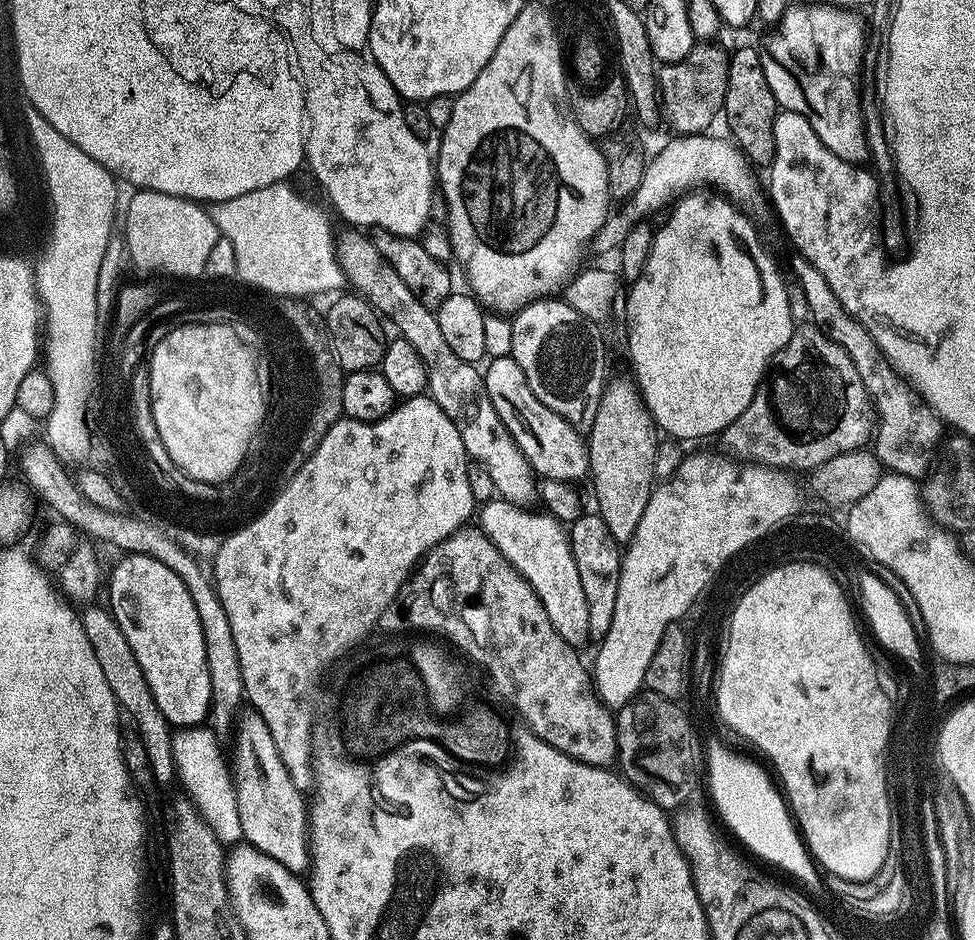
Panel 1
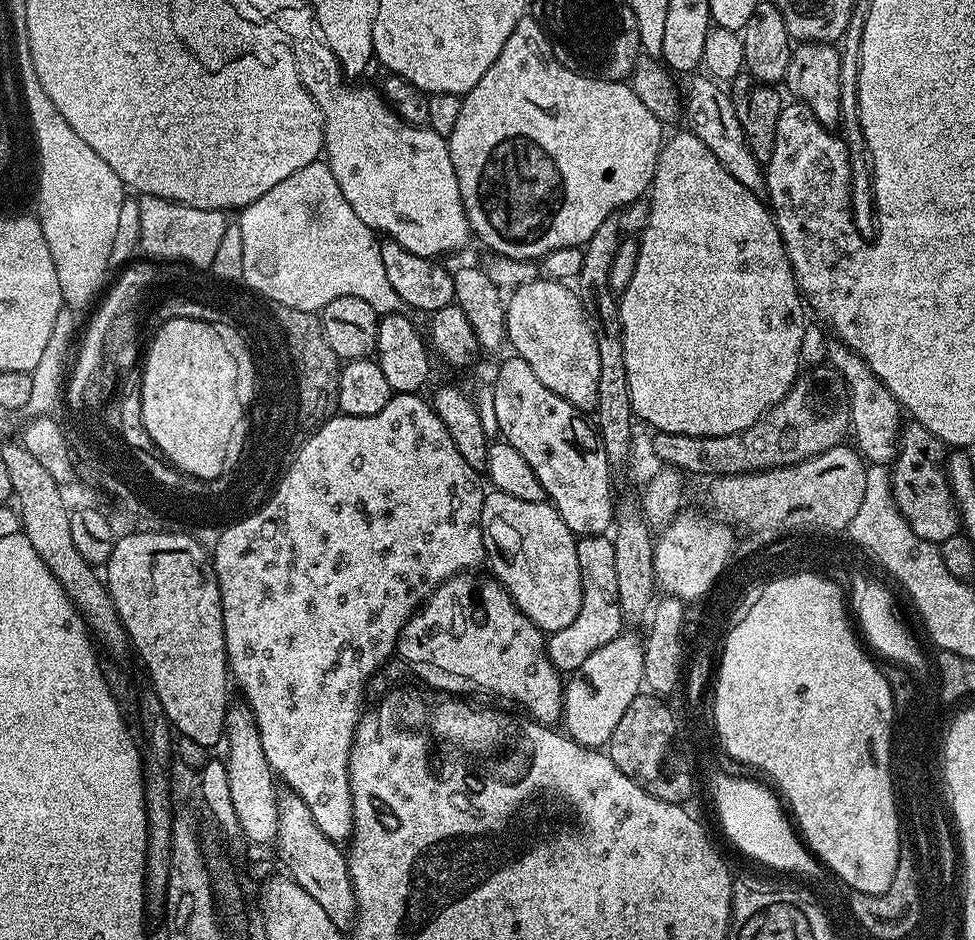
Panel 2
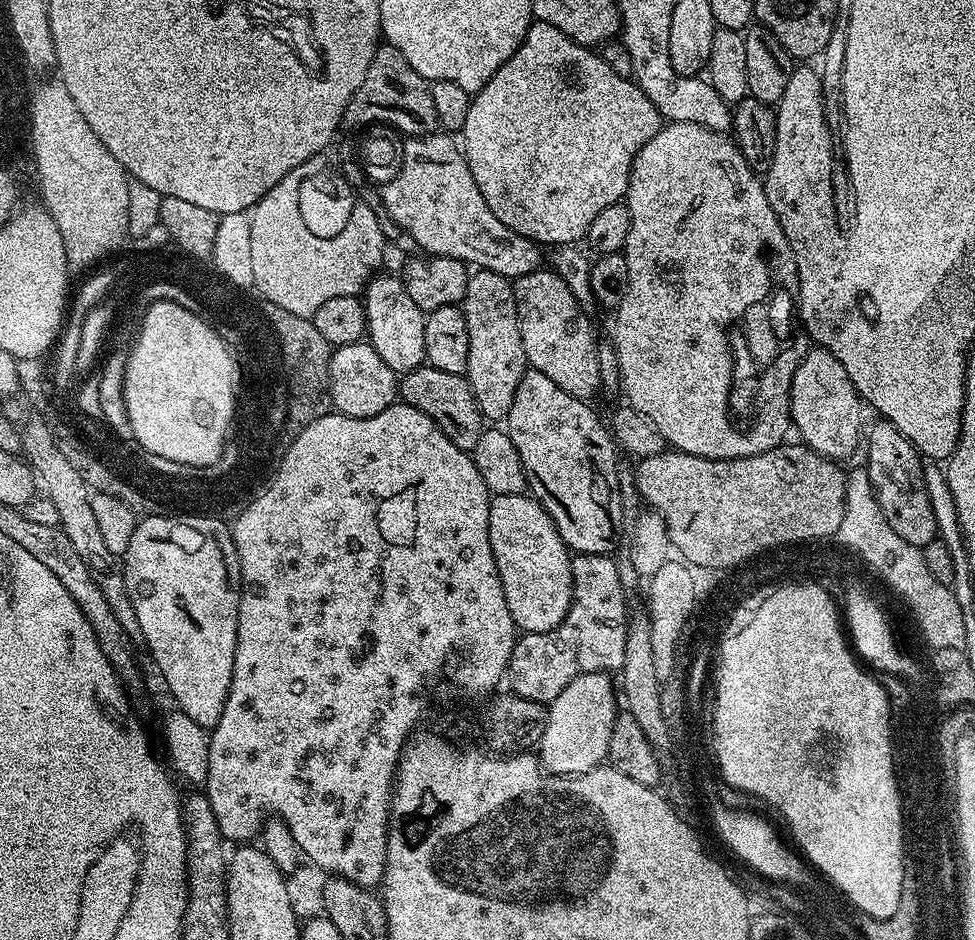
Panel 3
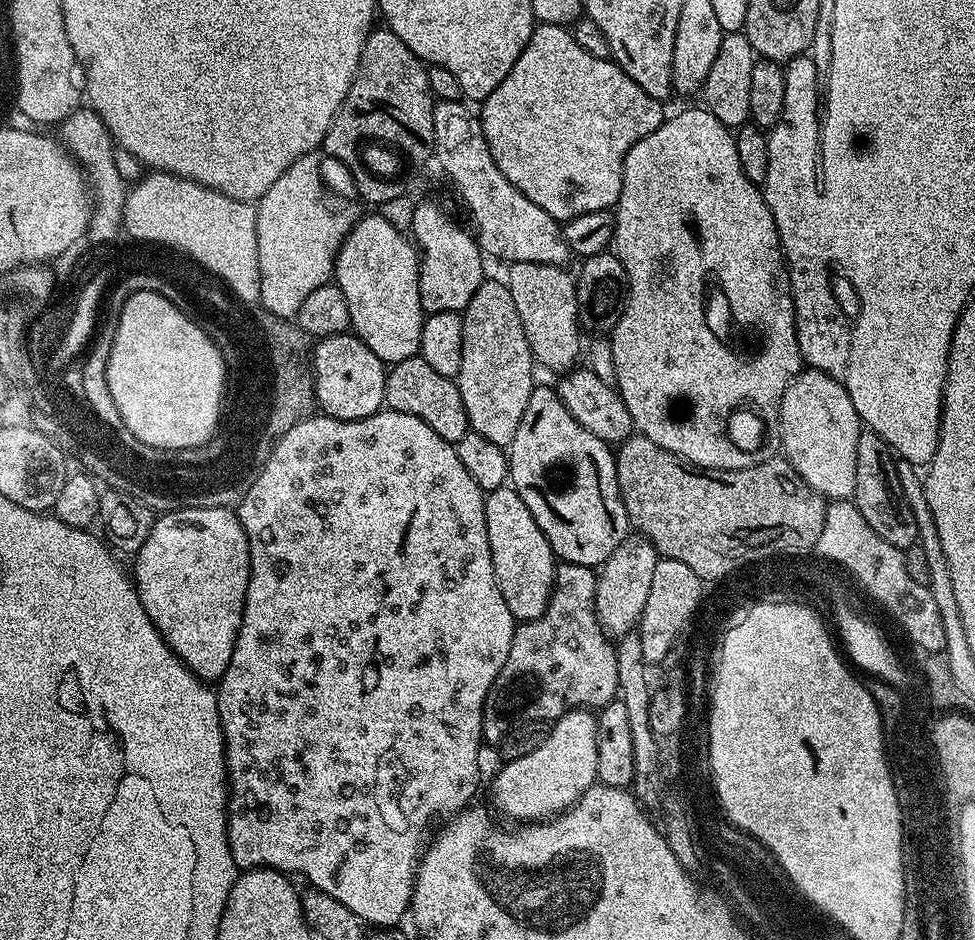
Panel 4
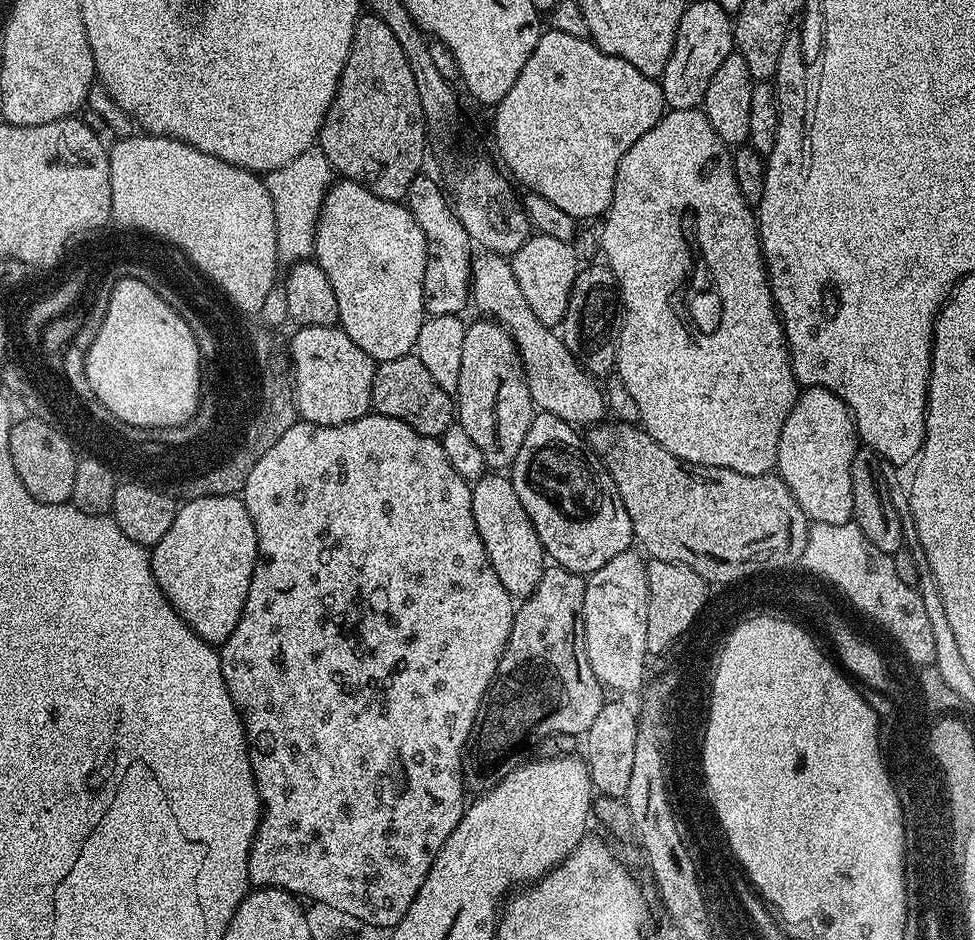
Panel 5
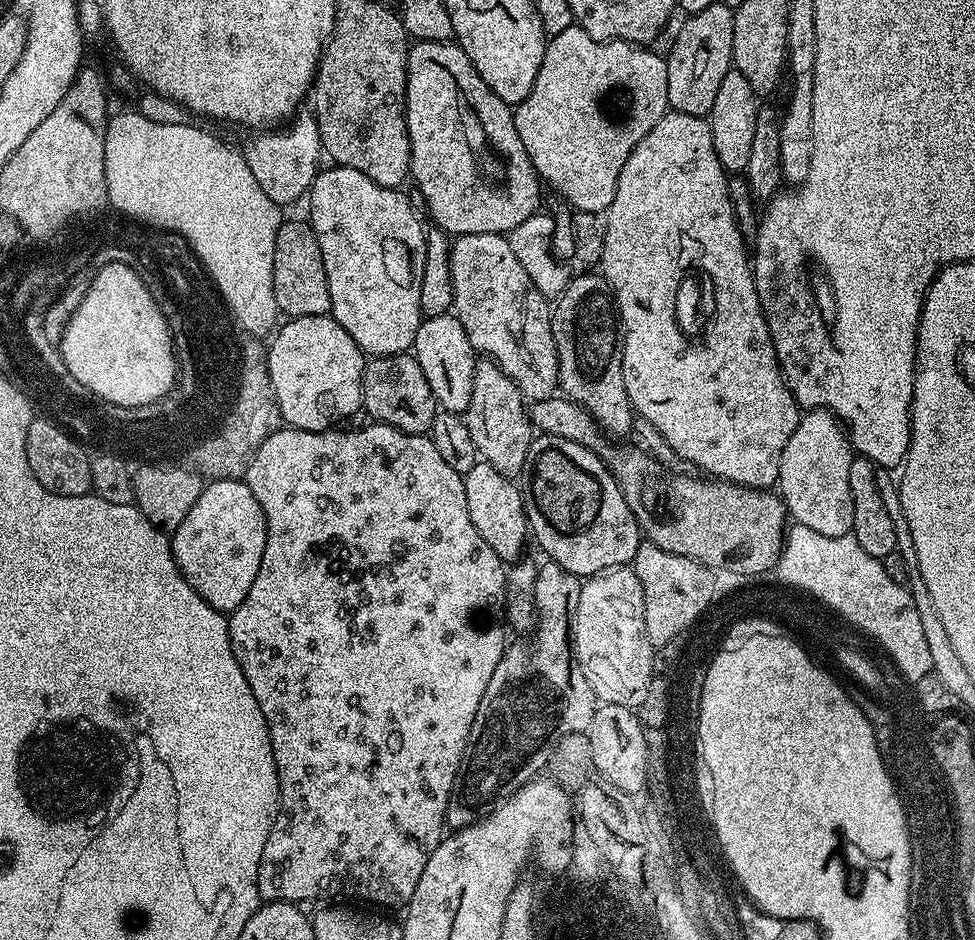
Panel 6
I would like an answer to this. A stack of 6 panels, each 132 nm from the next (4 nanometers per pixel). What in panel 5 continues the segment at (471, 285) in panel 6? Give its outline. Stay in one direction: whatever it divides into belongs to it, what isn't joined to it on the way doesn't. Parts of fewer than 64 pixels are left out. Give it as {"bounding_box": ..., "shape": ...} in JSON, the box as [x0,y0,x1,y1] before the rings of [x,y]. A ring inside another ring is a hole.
{"bounding_box":[471,251,605,426],"shape":[[[481,251],[472,261],[471,303],[478,313],[503,325],[520,352],[530,398],[537,409],[554,414],[573,426],[595,426],[605,419],[605,393],[601,385],[580,365],[564,345],[563,335],[556,336],[551,327],[543,324],[526,306],[522,290],[514,284],[514,270],[503,255]]]}

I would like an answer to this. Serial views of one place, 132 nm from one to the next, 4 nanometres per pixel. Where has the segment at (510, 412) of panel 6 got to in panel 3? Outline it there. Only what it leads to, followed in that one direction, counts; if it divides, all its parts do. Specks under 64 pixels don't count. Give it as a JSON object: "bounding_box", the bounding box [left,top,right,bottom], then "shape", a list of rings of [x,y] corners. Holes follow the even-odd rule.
{"bounding_box":[460,269,528,422],"shape":[[[475,269],[467,280],[466,294],[460,307],[466,318],[470,339],[464,376],[478,402],[481,415],[496,422],[499,421],[496,419],[507,415],[518,382],[528,369],[520,324],[517,322],[515,289],[507,277],[493,271]]]}

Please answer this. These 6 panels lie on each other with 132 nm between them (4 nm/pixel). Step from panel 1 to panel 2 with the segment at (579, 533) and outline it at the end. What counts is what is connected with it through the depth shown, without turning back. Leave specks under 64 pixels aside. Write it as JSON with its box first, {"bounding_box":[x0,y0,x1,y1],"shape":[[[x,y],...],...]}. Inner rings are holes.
{"bounding_box":[546,534,626,674],"shape":[[[604,534],[581,536],[577,539],[576,549],[578,550],[578,574],[582,574],[582,606],[578,610],[578,618],[574,618],[574,622],[570,622],[570,626],[562,626],[562,630],[551,633],[546,640],[548,661],[561,674],[577,672],[582,666],[582,662],[586,662],[586,658],[590,658],[590,654],[594,654],[596,650],[602,650],[602,646],[606,646],[606,642],[614,642],[614,638],[622,635],[626,628],[626,621],[618,602],[618,573],[614,567],[614,546],[611,539]]]}

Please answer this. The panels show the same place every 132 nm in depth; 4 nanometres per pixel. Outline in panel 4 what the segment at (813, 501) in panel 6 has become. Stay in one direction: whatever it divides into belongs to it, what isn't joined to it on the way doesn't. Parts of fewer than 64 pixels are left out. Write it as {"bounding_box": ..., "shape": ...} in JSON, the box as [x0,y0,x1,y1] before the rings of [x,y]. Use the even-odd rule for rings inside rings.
{"bounding_box":[780,369,860,499],"shape":[[[803,369],[788,384],[780,403],[780,442],[785,459],[825,499],[851,499],[857,470],[860,416],[845,387],[824,371]]]}

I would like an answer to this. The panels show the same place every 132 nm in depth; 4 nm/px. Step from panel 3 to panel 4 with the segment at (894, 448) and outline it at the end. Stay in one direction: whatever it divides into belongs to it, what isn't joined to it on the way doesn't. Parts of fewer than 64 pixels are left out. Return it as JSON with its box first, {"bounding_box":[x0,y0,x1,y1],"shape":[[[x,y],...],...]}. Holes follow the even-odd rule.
{"bounding_box":[851,431,918,550],"shape":[[[861,431],[858,438],[857,470],[855,471],[854,492],[851,499],[858,506],[862,518],[870,522],[870,530],[878,538],[886,538],[890,546],[901,550],[908,548],[918,540],[918,522],[914,510],[904,501],[900,491],[900,481],[896,479],[897,457],[888,443],[882,440],[877,432]]]}

